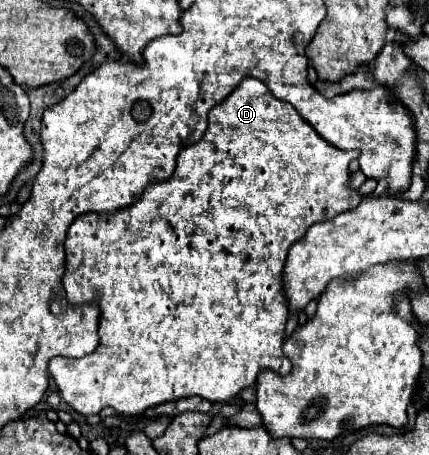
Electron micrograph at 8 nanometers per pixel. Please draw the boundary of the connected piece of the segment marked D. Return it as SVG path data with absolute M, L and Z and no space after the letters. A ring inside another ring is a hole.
M251 76L243 78L239 86L229 94L229 98L217 104L209 112L209 116L211 116L209 124L211 128L207 128L205 136L195 146L187 146L187 150L179 152L177 168L167 182L157 182L149 186L143 192L143 198L139 198L135 204L119 212L83 214L75 218L75 222L69 226L65 240L63 286L69 304L75 306L85 302L95 302L99 306L99 330L97 330L99 346L95 348L95 352L83 358L65 358L65 356L53 358L53 362L49 364L49 376L51 380L55 380L63 400L83 416L99 414L103 408L113 408L123 416L137 416L153 406L175 402L189 396L201 396L211 402L229 402L235 396L239 396L241 390L253 386L261 370L273 370L277 374L291 372L291 362L281 352L285 338L285 324L289 318L281 284L285 258L289 248L295 242L299 242L313 224L333 220L337 214L351 210L361 202L361 196L349 190L349 162L353 158L359 158L359 150L339 150L329 142L325 142L297 114L297 110L291 104L271 96L269 88L261 80L255 80Z

